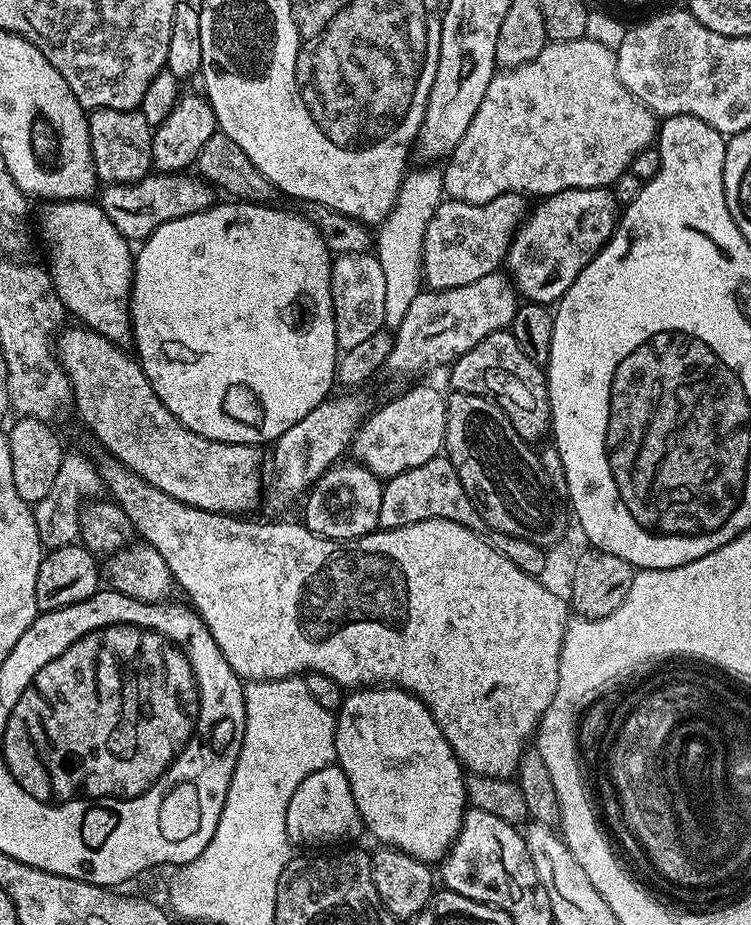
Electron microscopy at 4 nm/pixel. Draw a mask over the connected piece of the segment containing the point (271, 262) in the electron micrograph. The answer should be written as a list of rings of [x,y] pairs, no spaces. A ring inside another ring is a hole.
[[[217,202],[217,203],[215,203],[215,204],[213,204],[213,205],[212,205],[212,207],[211,207],[211,208],[207,208],[207,209],[206,209],[206,210],[202,210],[202,211],[201,211],[201,212],[199,212],[199,213],[198,213],[198,214],[186,214],[186,218],[174,218],[174,222],[166,222],[166,223],[165,223],[165,224],[163,224],[163,225],[162,225],[162,226],[158,226],[158,230],[154,230],[154,234],[150,234],[150,235],[149,235],[149,236],[148,236],[148,239],[147,239],[147,240],[145,240],[145,241],[143,241],[143,243],[141,243],[141,244],[140,244],[140,245],[139,245],[139,248],[140,248],[140,252],[139,252],[139,248],[138,248],[138,251],[137,251],[137,252],[136,252],[136,253],[135,253],[135,256],[134,256],[134,263],[133,263],[133,266],[132,266],[132,298],[131,298],[131,301],[130,301],[130,307],[131,307],[131,310],[132,310],[132,334],[131,334],[131,339],[132,339],[132,340],[133,340],[133,341],[135,341],[135,340],[136,340],[136,352],[135,352],[135,351],[134,351],[134,356],[135,356],[135,359],[137,359],[137,360],[139,360],[139,362],[140,362],[140,365],[141,365],[141,366],[142,366],[142,370],[143,370],[143,371],[144,371],[144,373],[145,373],[145,374],[146,374],[146,378],[147,378],[147,379],[148,379],[148,381],[149,381],[149,382],[150,382],[150,386],[154,386],[154,394],[158,394],[158,398],[162,398],[162,406],[166,406],[166,410],[170,410],[170,414],[174,414],[174,418],[178,418],[178,422],[182,422],[182,423],[183,423],[183,424],[184,424],[184,425],[186,425],[186,427],[188,427],[188,428],[189,428],[189,429],[190,429],[190,430],[194,430],[194,434],[202,434],[202,435],[203,435],[203,436],[205,436],[205,437],[206,437],[206,438],[210,438],[210,439],[211,439],[211,440],[217,440],[217,441],[218,441],[218,442],[230,442],[230,443],[231,443],[231,444],[255,444],[255,445],[257,445],[257,446],[268,446],[268,445],[271,445],[271,444],[272,444],[272,443],[273,443],[273,442],[275,442],[275,441],[276,441],[276,439],[278,439],[278,437],[279,437],[279,436],[281,436],[281,435],[282,435],[282,434],[286,434],[286,430],[290,430],[290,426],[294,426],[294,422],[302,422],[302,418],[306,418],[306,414],[310,414],[310,410],[314,410],[314,406],[318,406],[318,405],[319,405],[319,404],[320,404],[320,403],[322,403],[322,401],[324,401],[324,400],[326,400],[326,399],[329,399],[329,396],[330,396],[330,393],[331,393],[331,392],[332,392],[332,391],[333,391],[333,389],[332,389],[332,390],[331,390],[331,388],[332,388],[332,384],[333,384],[333,385],[335,385],[335,384],[336,384],[336,383],[337,383],[337,378],[336,378],[336,362],[337,362],[337,359],[338,359],[338,349],[337,349],[337,346],[336,346],[336,331],[335,331],[335,330],[334,330],[334,302],[333,302],[333,301],[332,301],[332,295],[331,295],[331,294],[330,294],[330,274],[331,274],[331,273],[332,273],[332,262],[333,262],[333,259],[334,259],[334,256],[333,256],[333,253],[331,253],[331,252],[329,252],[329,251],[328,251],[328,247],[327,247],[327,246],[326,246],[326,242],[322,242],[322,234],[318,234],[318,230],[317,230],[317,229],[316,229],[316,227],[315,227],[315,226],[314,226],[314,225],[312,225],[312,222],[311,222],[311,220],[309,220],[309,219],[308,219],[308,217],[307,217],[307,215],[304,215],[304,214],[301,214],[301,213],[300,213],[300,216],[299,216],[299,214],[298,214],[298,213],[296,213],[296,212],[283,212],[283,210],[282,210],[282,209],[280,209],[280,208],[272,208],[272,207],[276,207],[276,206],[269,206],[269,205],[268,205],[268,204],[250,204],[250,203],[247,203],[247,202],[228,202],[228,203],[232,203],[232,204],[223,204],[223,202]]]

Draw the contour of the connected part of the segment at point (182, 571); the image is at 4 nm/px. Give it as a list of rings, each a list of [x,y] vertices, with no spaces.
[[[104,454],[98,460],[100,477],[106,492],[115,503],[119,504],[122,510],[126,510],[126,518],[130,518],[133,529],[138,533],[139,539],[143,543],[149,544],[154,550],[158,550],[158,554],[162,554],[166,566],[170,566],[170,574],[173,581],[184,592],[188,592],[187,599],[190,601],[191,607],[197,616],[204,620],[204,624],[210,630],[210,634],[214,638],[214,642],[218,642],[218,650],[222,650],[222,654],[226,658],[226,662],[230,662],[230,666],[239,674],[241,680],[247,682],[249,680],[281,680],[287,676],[299,677],[305,672],[321,672],[334,678],[334,682],[338,682],[340,687],[345,690],[359,690],[365,686],[395,686],[404,688],[412,693],[430,710],[430,714],[434,718],[434,722],[438,722],[438,726],[442,730],[442,734],[446,738],[446,742],[450,742],[450,746],[454,750],[454,754],[460,760],[461,765],[469,773],[478,776],[503,776],[511,777],[517,766],[520,765],[520,756],[526,751],[524,744],[533,739],[534,733],[540,726],[540,719],[543,718],[545,710],[550,706],[550,702],[554,702],[554,694],[558,690],[558,662],[560,661],[560,647],[564,641],[564,629],[568,626],[570,619],[570,604],[567,599],[564,600],[556,592],[551,592],[543,583],[543,579],[526,574],[522,570],[518,570],[518,566],[514,566],[514,562],[510,562],[510,558],[506,558],[502,554],[498,554],[498,550],[494,550],[494,546],[486,546],[483,536],[479,536],[476,532],[471,532],[466,526],[462,526],[458,522],[450,522],[449,520],[423,520],[422,522],[414,522],[410,526],[402,526],[401,528],[380,528],[377,531],[366,534],[362,538],[354,538],[353,540],[327,540],[318,534],[311,532],[309,528],[304,527],[303,523],[296,524],[259,524],[256,520],[248,520],[252,518],[241,518],[236,514],[225,514],[222,512],[207,512],[201,508],[190,506],[186,502],[178,502],[178,498],[170,498],[170,494],[166,494],[162,490],[158,490],[158,486],[150,486],[150,482],[146,482],[138,474],[134,474],[130,469],[121,462],[115,460],[113,456]]]

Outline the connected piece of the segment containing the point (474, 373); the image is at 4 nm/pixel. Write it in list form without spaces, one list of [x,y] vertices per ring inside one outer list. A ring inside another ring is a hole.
[[[511,331],[495,332],[482,338],[478,346],[466,350],[466,354],[452,361],[450,371],[452,373],[449,374],[448,380],[452,383],[452,392],[478,394],[495,400],[523,440],[537,442],[536,440],[549,435],[552,411],[548,397],[548,377],[541,365],[530,362],[530,358],[522,354]]]

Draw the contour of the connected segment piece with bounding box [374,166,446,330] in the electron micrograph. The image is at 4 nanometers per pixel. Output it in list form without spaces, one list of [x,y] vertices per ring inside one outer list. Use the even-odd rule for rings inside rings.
[[[436,166],[420,167],[424,168],[413,167],[405,175],[395,206],[374,232],[374,255],[378,266],[382,266],[386,283],[384,325],[390,330],[402,324],[408,307],[422,290],[421,260],[426,226],[430,226],[434,210],[438,210],[440,203],[446,199],[443,171]]]

